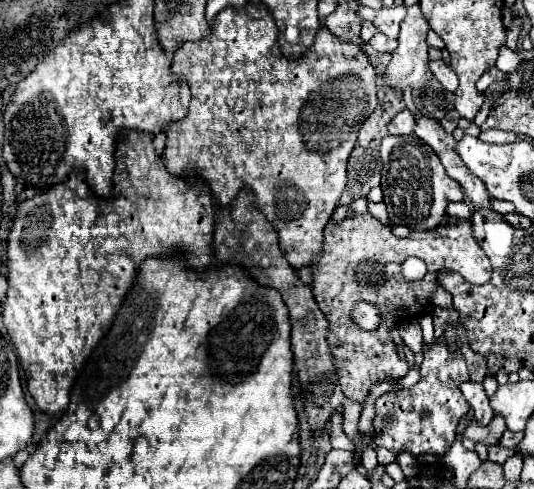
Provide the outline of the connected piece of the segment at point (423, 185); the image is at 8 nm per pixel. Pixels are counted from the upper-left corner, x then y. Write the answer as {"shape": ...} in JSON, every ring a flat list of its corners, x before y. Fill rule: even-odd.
{"shape":[[388,135,382,139,382,191,394,225,408,225,412,231,426,231,440,225,450,201,462,201,462,187,444,173,444,167,430,145,416,135]]}

